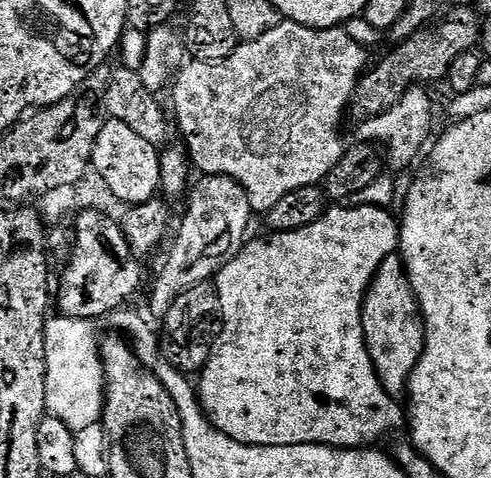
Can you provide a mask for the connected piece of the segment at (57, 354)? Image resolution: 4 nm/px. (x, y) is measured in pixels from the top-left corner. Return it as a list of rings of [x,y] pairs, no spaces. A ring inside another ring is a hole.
[[[48,317],[45,328],[45,404],[47,414],[61,420],[71,431],[100,425],[103,416],[103,401],[107,398],[107,375],[103,373],[101,333],[89,318]]]

